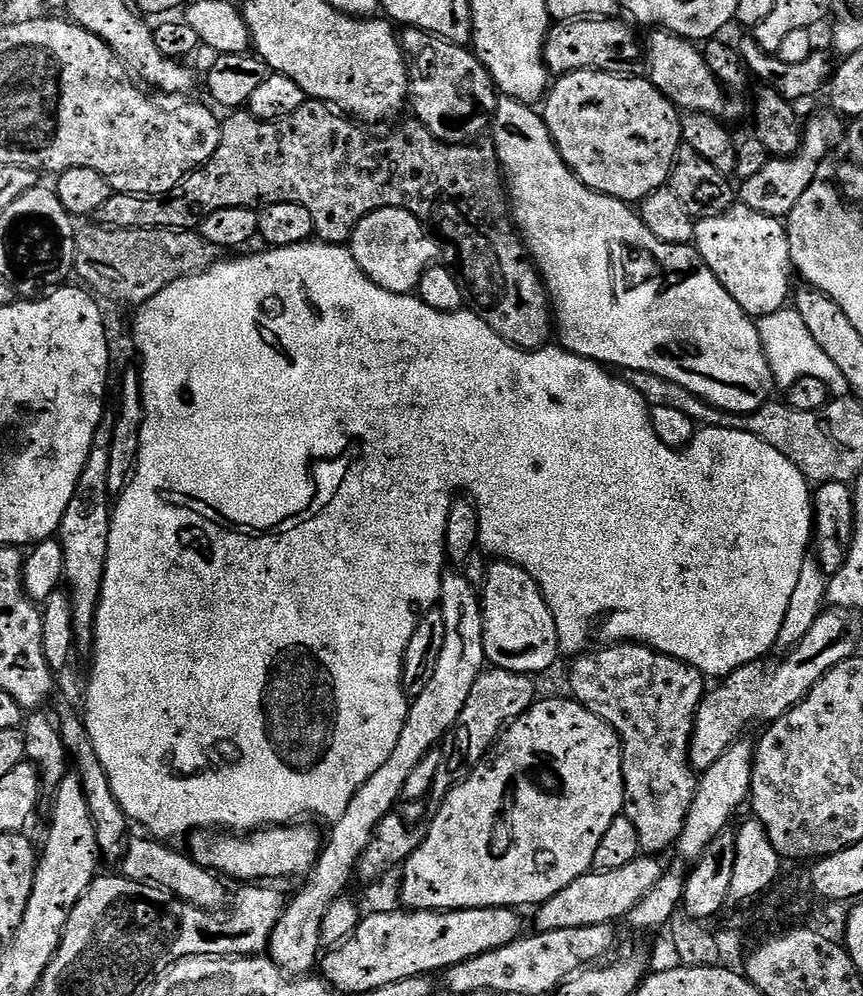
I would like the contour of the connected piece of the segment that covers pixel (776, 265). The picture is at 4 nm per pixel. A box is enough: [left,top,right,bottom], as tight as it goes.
[695,203,794,318]

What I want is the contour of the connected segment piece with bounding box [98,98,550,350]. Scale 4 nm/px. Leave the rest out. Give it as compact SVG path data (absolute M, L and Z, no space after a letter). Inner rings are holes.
M311 98L305 99L304 104L298 106L296 113L292 116L287 116L284 120L259 120L251 116L246 110L233 111L229 116L232 117L229 120L225 119L220 125L220 145L218 146L218 150L208 159L207 164L203 168L192 172L184 179L182 190L163 198L158 196L131 196L125 192L117 192L108 199L106 206L102 206L102 210L98 214L99 223L109 228L175 228L177 230L196 230L199 229L204 219L218 210L230 210L231 208L263 210L269 208L271 204L290 202L294 206L306 206L306 210L310 210L310 218L314 218L314 226L316 227L315 235L323 243L344 246L351 241L352 231L356 229L358 222L362 222L362 218L366 218L374 210L401 208L407 212L412 212L441 241L444 239L448 243L448 248L452 251L453 262L451 261L451 263L454 265L454 275L460 282L460 290L464 294L464 299L473 309L478 310L479 316L486 322L486 326L490 326L490 330L494 330L507 344L513 344L515 348L527 348L531 350L534 348L543 348L549 343L550 301L547 292L544 291L542 277L534 267L524 247L524 241L521 240L519 231L513 221L510 211L510 201L506 191L506 181L502 175L502 165L493 144L490 142L481 144L476 142L447 144L441 140L436 140L434 134L430 134L430 130L426 130L423 124L419 122L404 124L393 136L388 136L385 140L375 140L374 137L367 136L363 132L365 129L355 119L333 110L323 100L313 100Z

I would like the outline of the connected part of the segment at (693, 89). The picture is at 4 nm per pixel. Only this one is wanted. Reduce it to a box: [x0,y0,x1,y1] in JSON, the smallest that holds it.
[646,30,726,118]

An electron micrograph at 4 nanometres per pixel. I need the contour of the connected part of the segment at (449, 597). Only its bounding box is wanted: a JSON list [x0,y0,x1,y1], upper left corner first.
[266,570,485,978]

